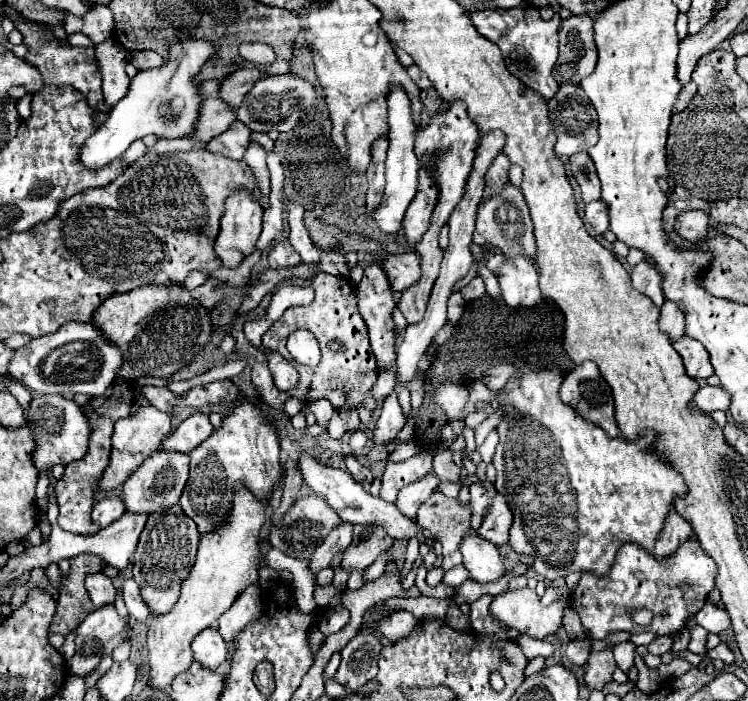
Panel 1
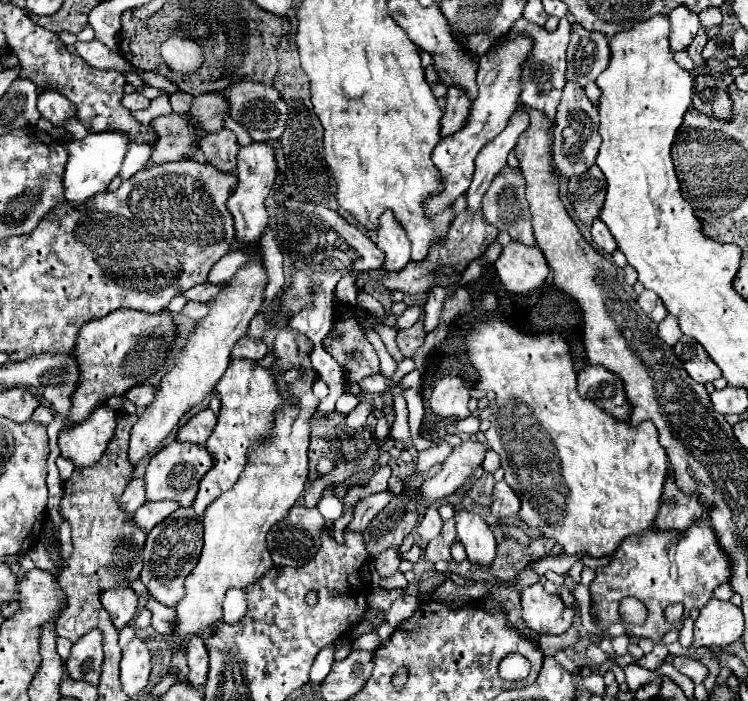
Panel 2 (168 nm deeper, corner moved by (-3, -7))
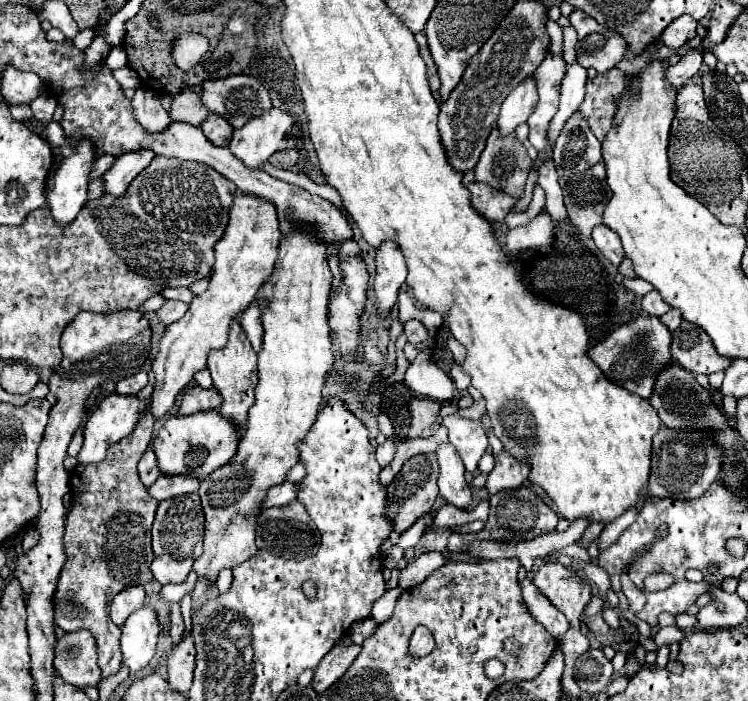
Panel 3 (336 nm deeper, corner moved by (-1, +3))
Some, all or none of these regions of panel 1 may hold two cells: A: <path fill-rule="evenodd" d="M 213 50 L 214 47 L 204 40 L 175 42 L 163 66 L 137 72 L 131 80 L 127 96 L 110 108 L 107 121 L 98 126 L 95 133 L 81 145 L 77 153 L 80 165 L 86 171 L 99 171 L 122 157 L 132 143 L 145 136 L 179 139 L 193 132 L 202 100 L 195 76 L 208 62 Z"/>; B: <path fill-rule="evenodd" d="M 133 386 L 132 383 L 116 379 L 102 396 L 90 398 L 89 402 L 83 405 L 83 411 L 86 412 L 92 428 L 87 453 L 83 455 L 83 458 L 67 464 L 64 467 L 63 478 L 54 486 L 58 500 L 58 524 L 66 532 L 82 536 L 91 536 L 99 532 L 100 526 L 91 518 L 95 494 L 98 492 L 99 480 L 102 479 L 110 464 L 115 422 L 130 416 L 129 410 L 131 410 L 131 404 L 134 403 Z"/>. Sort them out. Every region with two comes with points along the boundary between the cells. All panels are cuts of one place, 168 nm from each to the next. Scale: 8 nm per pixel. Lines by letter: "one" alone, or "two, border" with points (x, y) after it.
A: one
B: one

